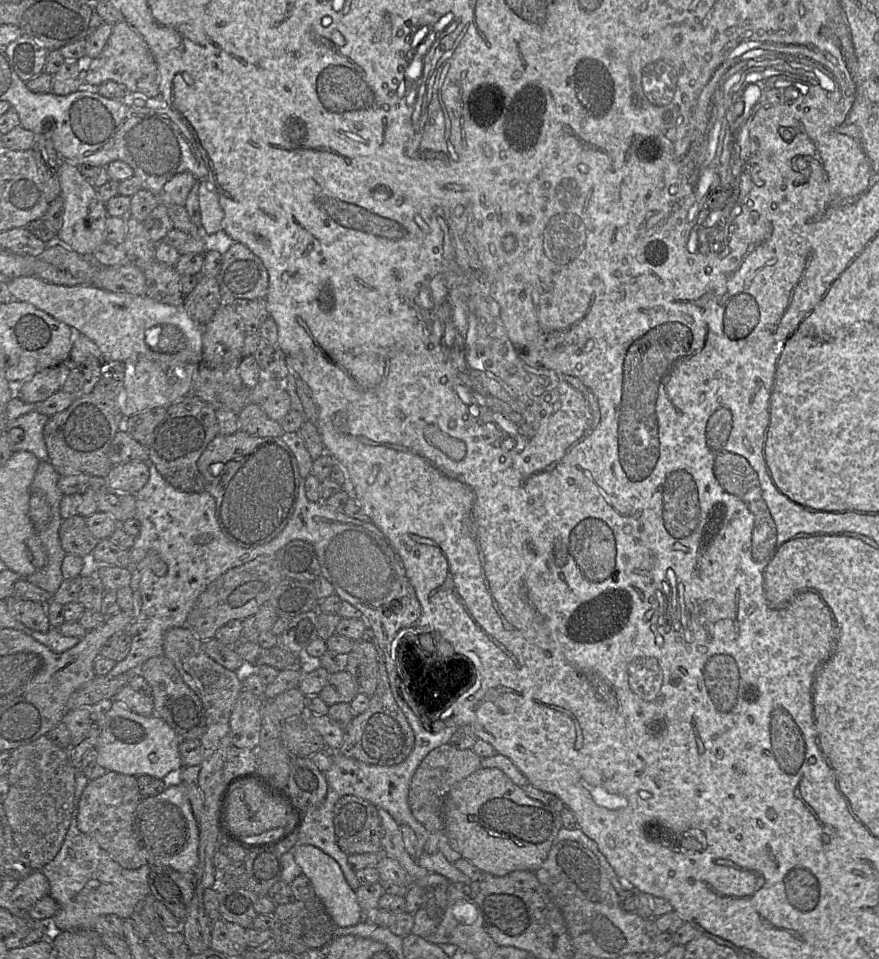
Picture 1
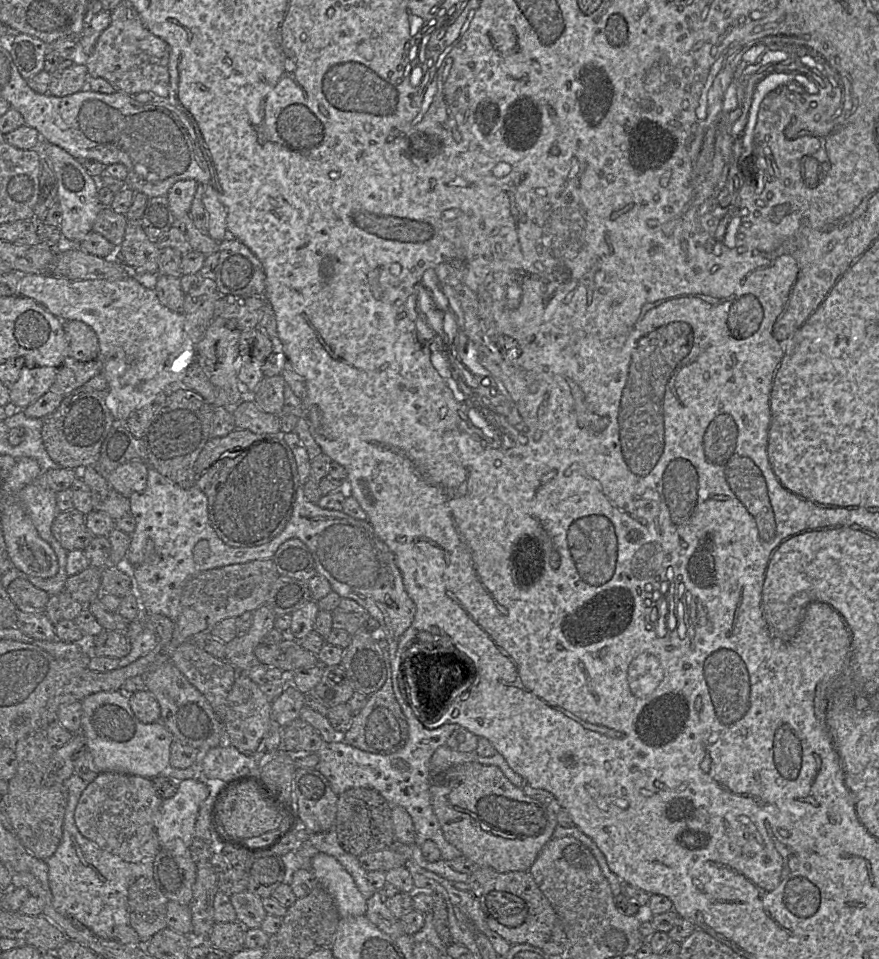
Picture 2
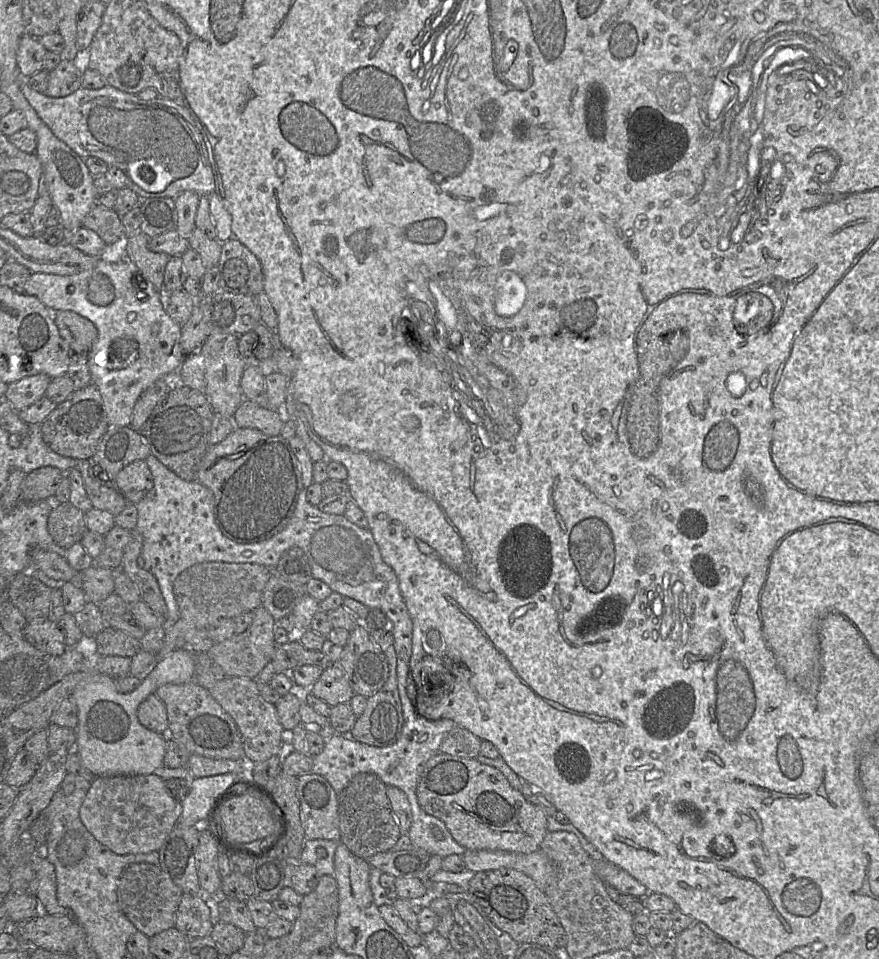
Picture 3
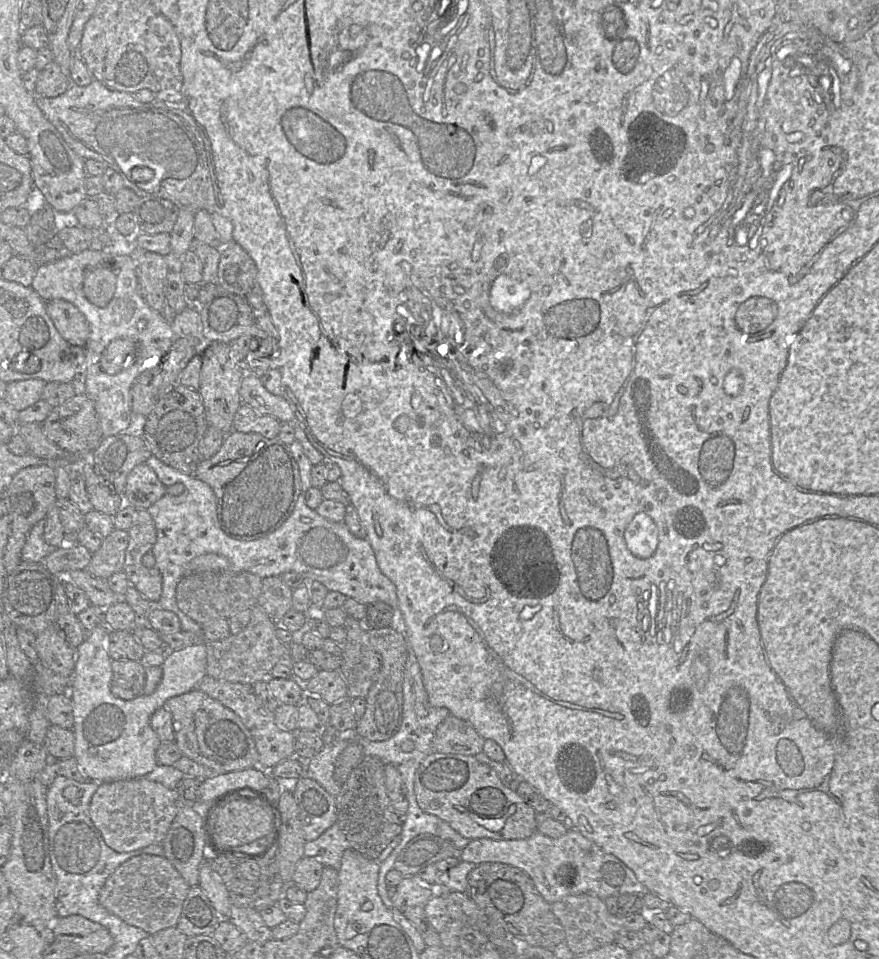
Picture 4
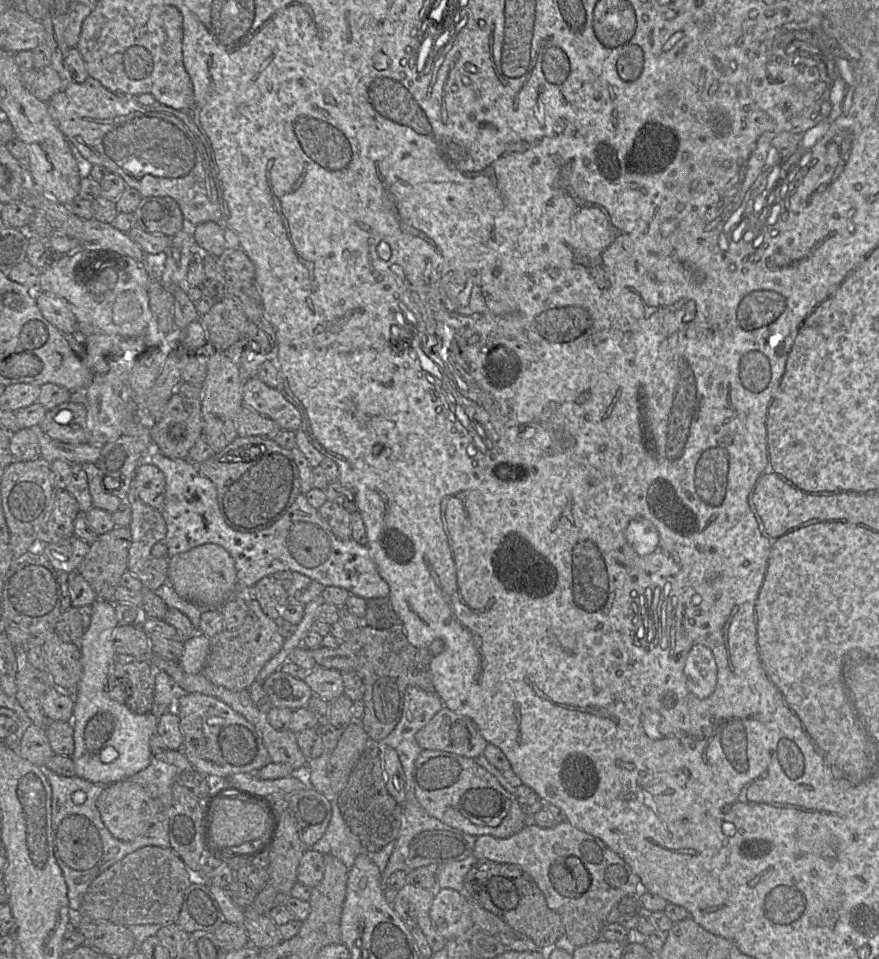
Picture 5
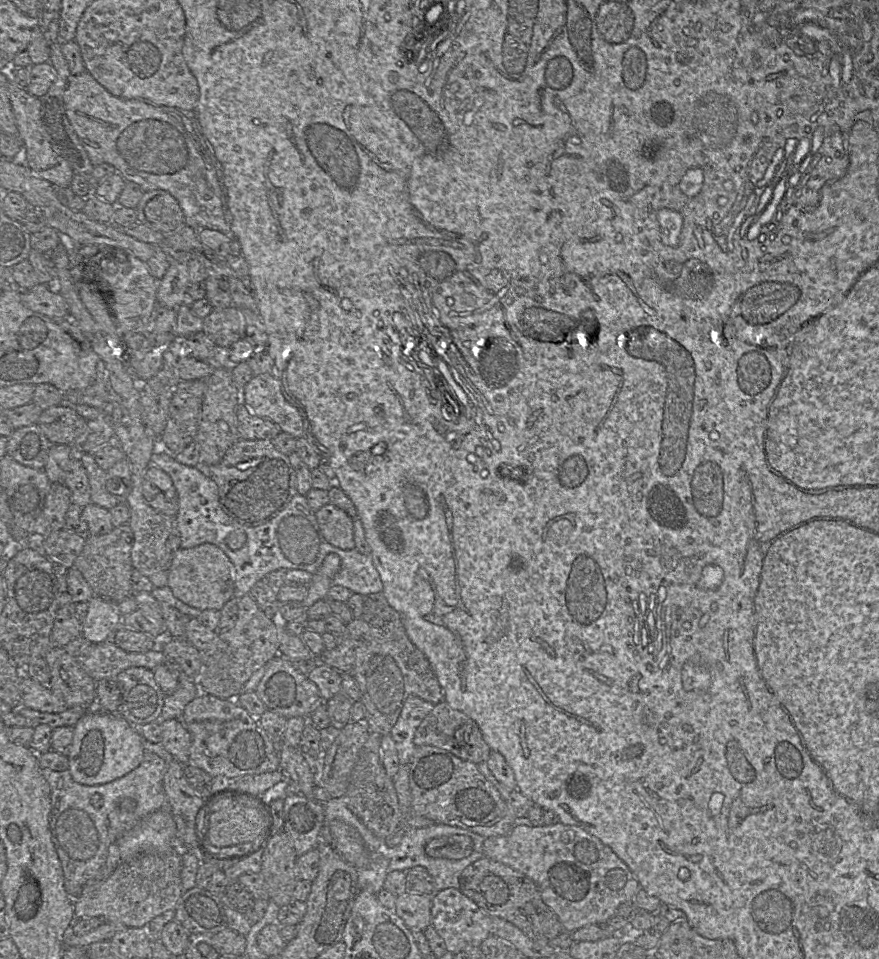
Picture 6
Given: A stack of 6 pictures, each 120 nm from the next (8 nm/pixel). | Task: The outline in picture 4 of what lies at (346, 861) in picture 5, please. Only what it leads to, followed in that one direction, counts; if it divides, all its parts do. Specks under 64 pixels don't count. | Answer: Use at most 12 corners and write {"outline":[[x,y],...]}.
{"outline":[[336,822],[305,843],[304,856],[339,870],[349,842]]}

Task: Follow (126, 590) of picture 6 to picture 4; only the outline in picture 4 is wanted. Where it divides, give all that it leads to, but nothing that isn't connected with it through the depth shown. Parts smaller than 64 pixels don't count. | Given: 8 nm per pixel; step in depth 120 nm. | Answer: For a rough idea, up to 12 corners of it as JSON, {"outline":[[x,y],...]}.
{"outline":[[114,529],[86,570],[102,579],[123,571],[128,531]]}

